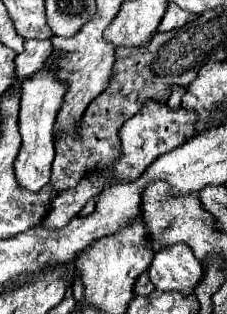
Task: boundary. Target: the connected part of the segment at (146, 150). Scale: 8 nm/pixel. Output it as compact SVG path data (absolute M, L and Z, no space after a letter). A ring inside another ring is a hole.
M146 102L146 106L142 106L142 110L134 118L122 124L122 130L120 130L122 156L114 162L114 166L110 166L110 170L114 170L118 182L132 182L134 178L140 178L140 174L158 156L190 140L196 134L196 124L198 124L198 116L194 114L194 110L186 110L184 106L182 110L170 110L166 102Z

